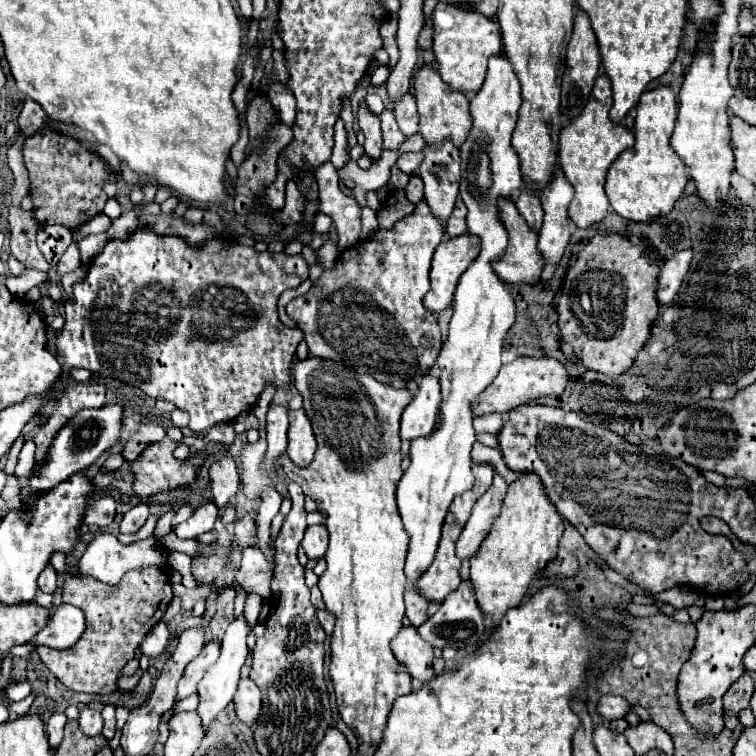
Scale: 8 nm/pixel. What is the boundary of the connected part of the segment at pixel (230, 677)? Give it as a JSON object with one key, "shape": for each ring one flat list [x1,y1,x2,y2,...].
{"shape":[[238,615,230,621,228,625,228,631,224,633,224,639,222,639,222,651,220,651,220,657,218,661,206,671,204,679,198,683,198,697,200,697,200,705,198,705,198,715,202,719,202,725,208,727,210,721,220,713,224,711,224,707,232,701,234,693,236,693,236,687,238,687,238,681,240,681,240,669,248,657,248,645,246,645,246,639,248,639,248,633,250,633,250,625,246,621,244,615]]}

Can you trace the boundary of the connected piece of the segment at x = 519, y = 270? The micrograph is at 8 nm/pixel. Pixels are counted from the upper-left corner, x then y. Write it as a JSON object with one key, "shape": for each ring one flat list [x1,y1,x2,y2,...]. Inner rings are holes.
{"shape":[[504,199,498,203,500,205,500,219,504,221,510,241,508,241,508,249,504,253,502,259,494,261,494,271,498,273,498,277,506,283,524,283,524,285,538,285,542,281,542,271,544,271,544,257,538,251,536,243,538,243,538,233,534,229,530,229,524,221,524,217,518,213,514,201]]}

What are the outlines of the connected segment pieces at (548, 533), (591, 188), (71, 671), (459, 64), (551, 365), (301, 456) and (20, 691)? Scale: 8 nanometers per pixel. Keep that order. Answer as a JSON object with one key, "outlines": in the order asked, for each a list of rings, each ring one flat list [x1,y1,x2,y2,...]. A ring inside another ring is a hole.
{"outlines":[[[520,473,518,479,508,485,508,491,506,491,506,497,502,503,502,511,494,519,494,525,492,525,488,537,484,539,480,551,470,559,470,579,476,587,478,603,486,615,492,615,494,625,500,623,506,609,510,609,510,603,522,603,534,573,556,557,562,529,564,529,564,521,562,521,560,513,556,511,556,507,550,503,548,495,544,493,544,485,542,485,540,477,536,473]],[[598,75,594,89,590,93,590,101,586,103,586,109,570,121,570,125,562,127,560,131,560,145,558,145,558,161,562,165,564,175,574,185,574,199,570,201,568,215,578,227,588,227,592,223,602,221,608,215,608,197,604,193,604,181,608,167,614,163,614,159,630,149,634,145,634,133,626,129,620,123,614,123,608,117,608,111,612,107,612,85,606,75]],[[152,565,128,571,120,585,110,587,92,577,76,577,66,575,62,601,74,607,80,607,88,613,88,627,82,639,64,651,38,647,38,655,42,663,68,687,74,691,108,695,116,691,116,681,120,677,120,669,134,659,134,651,138,651,144,637,150,629,164,617,166,607,172,599,172,585,168,577,168,565]],[[444,3,436,5,432,13,432,23,434,23,432,51,436,57,436,67,440,77,456,91,462,91,468,97,472,97,474,93,478,93,478,89,484,83,488,59,502,53,498,23,484,17,482,13,462,11,458,7,444,5],[442,15,450,15,450,17,442,17],[452,17,454,17,454,23,452,23],[446,19,450,19,450,23,446,23]],[[518,357,516,361,502,365,498,377,492,381,490,387,486,387,484,393,480,393,480,397,474,401,474,415,486,415,486,413,506,413,522,403,530,403,538,397,560,397,568,383,568,367,554,359,554,357]],[[304,409,290,411,290,427,288,427,288,455,290,459,304,467,310,465,312,457,316,453,316,437,310,425,310,419,306,417]],[[14,681,14,683,8,685,4,691,6,691,8,699,12,699,12,701,20,701,20,699,24,699,24,697,30,695,30,683,28,683,28,681,24,681,24,683]]]}

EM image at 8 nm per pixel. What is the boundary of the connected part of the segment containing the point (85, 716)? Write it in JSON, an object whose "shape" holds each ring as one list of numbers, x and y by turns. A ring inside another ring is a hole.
{"shape":[[84,707,80,711,80,719,78,721,80,721,82,733,86,733,88,737,94,737,94,735,102,733,102,715,96,709]]}

